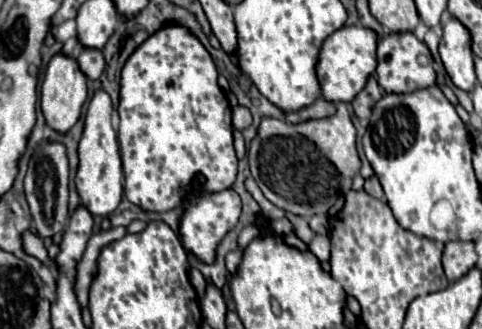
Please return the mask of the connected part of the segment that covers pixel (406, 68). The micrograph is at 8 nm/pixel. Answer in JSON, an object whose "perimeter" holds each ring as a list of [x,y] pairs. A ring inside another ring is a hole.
{"perimeter":[[[390,33],[378,41],[378,67],[376,79],[386,93],[412,93],[436,83],[432,69],[432,55],[428,47],[416,39],[414,33]]]}

